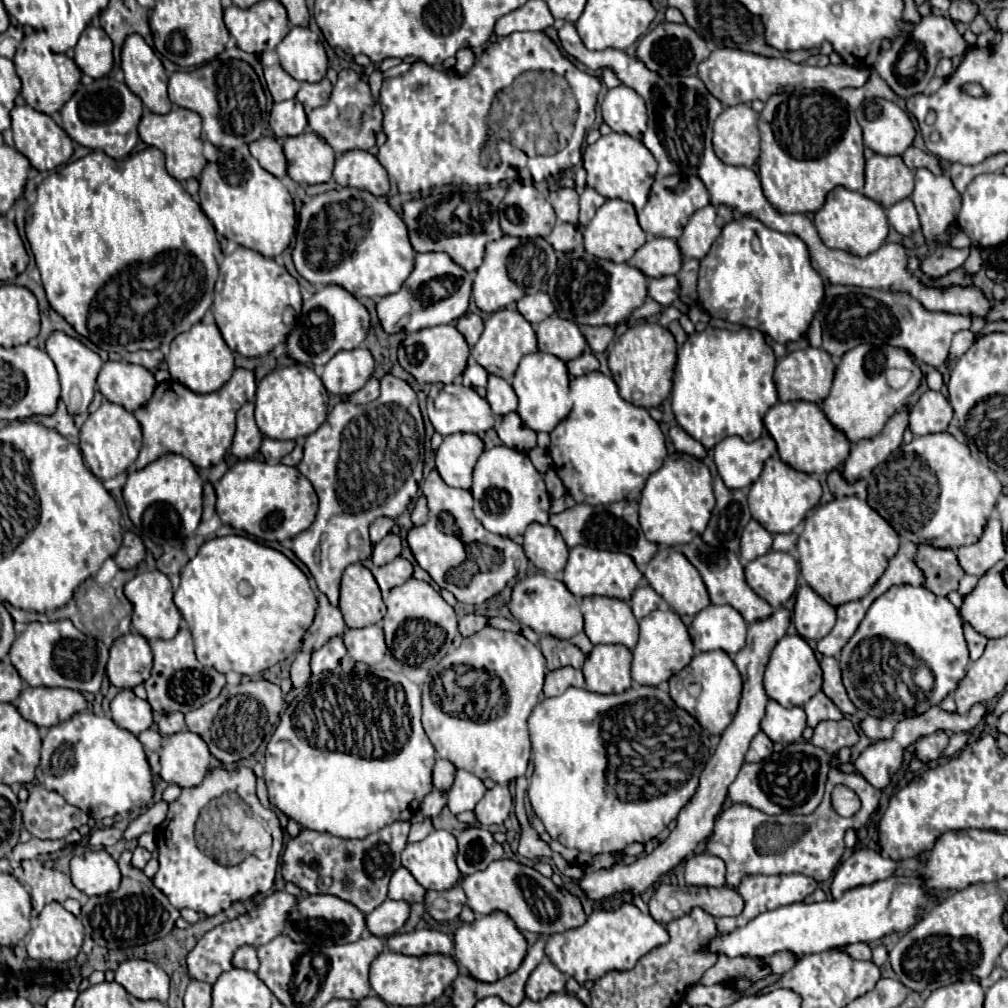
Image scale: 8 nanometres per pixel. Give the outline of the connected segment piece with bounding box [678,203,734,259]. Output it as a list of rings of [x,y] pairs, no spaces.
[[[712,203],[696,211],[684,227],[682,237],[678,239],[678,247],[684,259],[702,259],[710,251],[712,243],[718,239],[722,227],[734,219],[732,215],[732,207]]]

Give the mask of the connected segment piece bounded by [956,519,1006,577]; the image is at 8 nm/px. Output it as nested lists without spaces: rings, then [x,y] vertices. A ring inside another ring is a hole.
[[[990,519],[984,535],[968,547],[960,547],[956,551],[956,557],[960,561],[960,567],[968,575],[984,575],[988,569],[992,569],[1000,559],[1004,559],[1004,537],[1002,537],[1002,523],[998,519]]]

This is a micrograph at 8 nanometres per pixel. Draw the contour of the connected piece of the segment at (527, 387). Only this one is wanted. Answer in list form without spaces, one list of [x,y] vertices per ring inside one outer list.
[[[536,351],[530,355],[524,355],[520,361],[512,387],[518,395],[518,415],[522,417],[524,425],[534,431],[546,431],[550,433],[570,411],[568,401],[568,369],[562,359],[556,359],[554,355]]]

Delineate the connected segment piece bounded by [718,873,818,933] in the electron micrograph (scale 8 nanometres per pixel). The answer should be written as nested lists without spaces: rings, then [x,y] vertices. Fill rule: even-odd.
[[[788,873],[788,875],[746,875],[738,887],[738,893],[742,895],[746,907],[744,911],[738,915],[738,917],[732,917],[732,919],[720,919],[718,921],[718,931],[722,933],[728,933],[732,931],[734,927],[742,927],[746,925],[748,921],[752,921],[754,917],[758,917],[762,911],[770,911],[770,909],[778,909],[782,905],[788,905],[788,903],[796,903],[796,901],[802,901],[806,895],[810,895],[814,889],[816,889],[816,881],[802,875],[802,873]]]

